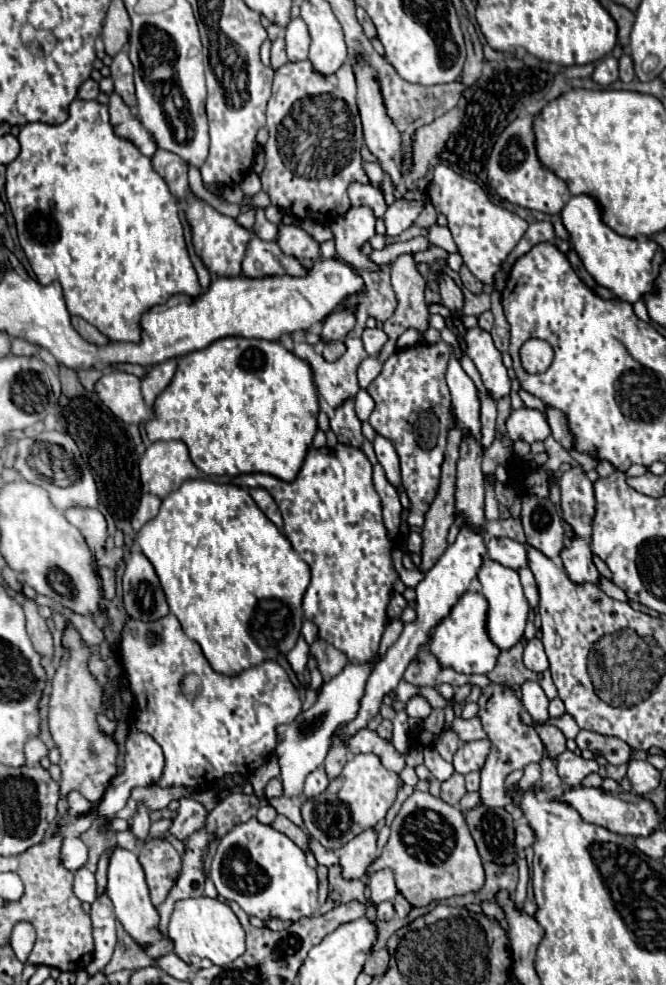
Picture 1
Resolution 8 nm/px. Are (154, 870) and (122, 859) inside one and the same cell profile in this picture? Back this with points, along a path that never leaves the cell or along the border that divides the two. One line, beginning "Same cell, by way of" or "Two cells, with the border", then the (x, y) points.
Two cells, with the border (137, 853), (139, 863), (141, 863), (141, 865), (143, 866), (145, 872), (147, 885), (149, 886), (151, 901), (153, 902), (153, 905), (157, 908)

